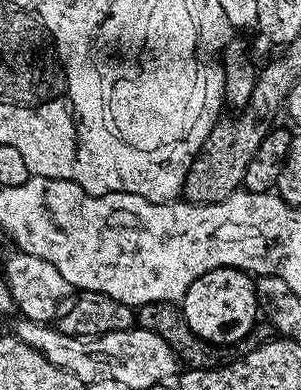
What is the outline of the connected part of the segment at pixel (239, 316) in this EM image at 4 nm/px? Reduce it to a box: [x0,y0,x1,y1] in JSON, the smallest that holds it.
[182,267,258,345]

